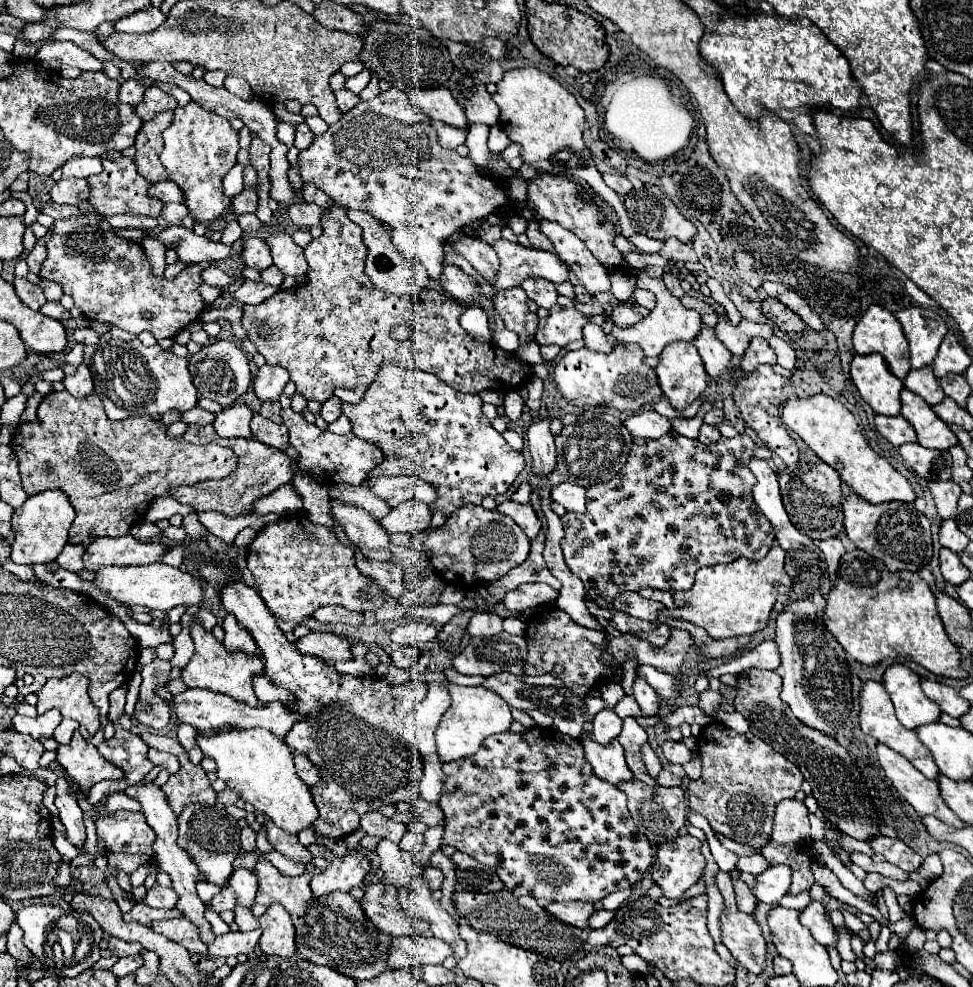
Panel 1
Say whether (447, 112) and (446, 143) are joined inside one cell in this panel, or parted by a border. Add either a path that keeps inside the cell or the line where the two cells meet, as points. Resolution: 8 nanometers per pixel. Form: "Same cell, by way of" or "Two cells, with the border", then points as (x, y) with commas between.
Two cells, with the border (430, 120), (437, 120), (443, 122), (444, 124), (451, 125), (451, 127), (456, 127), (457, 129), (468, 130)

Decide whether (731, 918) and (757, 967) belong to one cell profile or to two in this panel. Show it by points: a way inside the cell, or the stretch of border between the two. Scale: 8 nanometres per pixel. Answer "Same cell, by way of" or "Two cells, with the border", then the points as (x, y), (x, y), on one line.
Same cell, by way of (753, 965)

